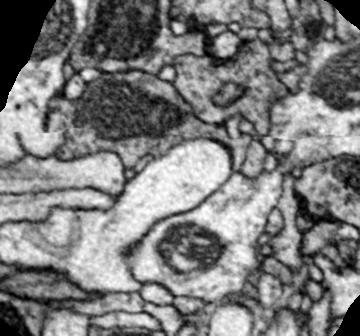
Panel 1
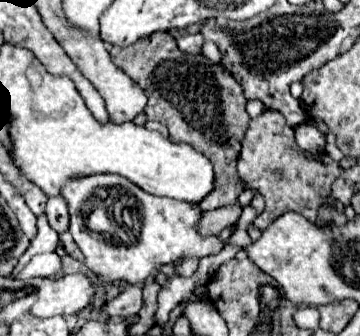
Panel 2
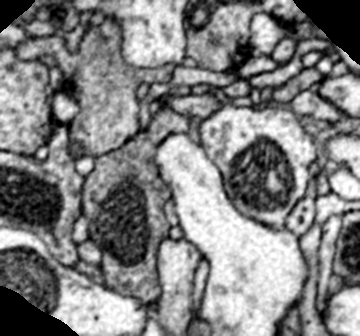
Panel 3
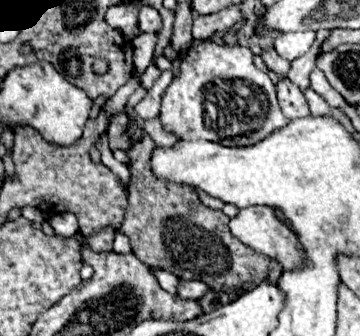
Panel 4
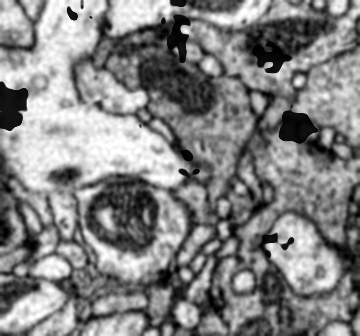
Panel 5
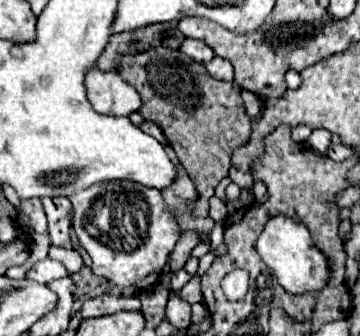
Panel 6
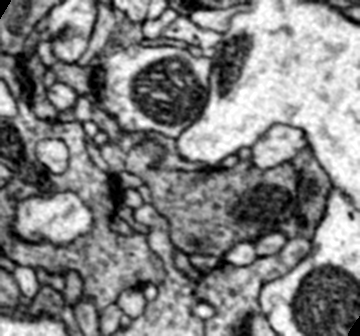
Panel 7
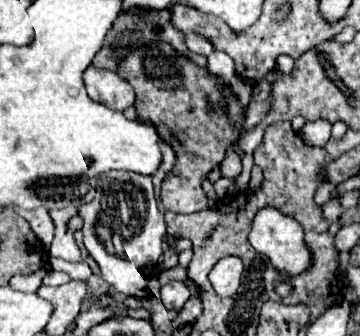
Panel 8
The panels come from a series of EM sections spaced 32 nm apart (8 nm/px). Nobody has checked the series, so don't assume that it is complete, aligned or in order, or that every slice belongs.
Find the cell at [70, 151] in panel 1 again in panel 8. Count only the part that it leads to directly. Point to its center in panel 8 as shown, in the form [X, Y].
[172, 93]

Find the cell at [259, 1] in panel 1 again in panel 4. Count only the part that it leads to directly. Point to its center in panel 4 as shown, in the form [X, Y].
[59, 179]

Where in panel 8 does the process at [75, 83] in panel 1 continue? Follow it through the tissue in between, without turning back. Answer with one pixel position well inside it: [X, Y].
[195, 43]

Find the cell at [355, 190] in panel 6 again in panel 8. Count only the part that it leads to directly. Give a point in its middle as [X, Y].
[324, 193]

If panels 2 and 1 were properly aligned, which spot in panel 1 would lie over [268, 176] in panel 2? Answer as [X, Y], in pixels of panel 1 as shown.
[228, 102]

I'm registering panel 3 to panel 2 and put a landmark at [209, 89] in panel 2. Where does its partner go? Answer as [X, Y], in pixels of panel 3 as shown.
[106, 207]

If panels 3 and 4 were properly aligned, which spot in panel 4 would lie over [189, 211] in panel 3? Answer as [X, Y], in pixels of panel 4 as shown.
[220, 186]

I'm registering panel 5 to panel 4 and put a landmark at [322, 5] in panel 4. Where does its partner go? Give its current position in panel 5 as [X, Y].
[15, 298]

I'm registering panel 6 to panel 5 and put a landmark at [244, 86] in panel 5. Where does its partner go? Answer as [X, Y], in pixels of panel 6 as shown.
[238, 88]

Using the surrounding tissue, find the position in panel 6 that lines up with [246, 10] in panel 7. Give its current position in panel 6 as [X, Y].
[10, 191]

